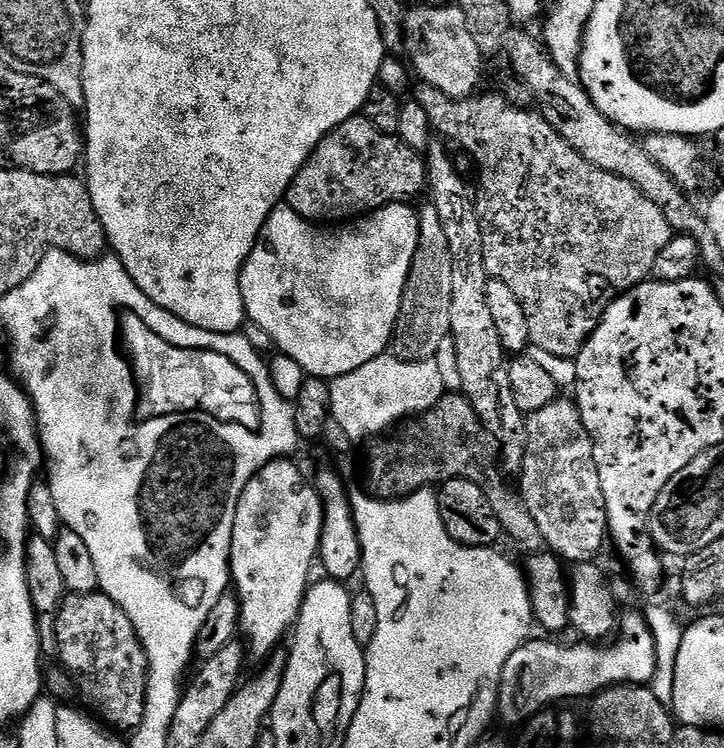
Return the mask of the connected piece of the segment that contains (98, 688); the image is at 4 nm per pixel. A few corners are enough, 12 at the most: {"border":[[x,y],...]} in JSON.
{"border":[[103,591],[64,597],[60,660],[99,717],[145,717],[148,654]]}

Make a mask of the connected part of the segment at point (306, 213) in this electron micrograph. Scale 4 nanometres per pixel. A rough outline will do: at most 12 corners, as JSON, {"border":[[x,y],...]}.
{"border":[[367,115],[312,152],[287,207],[348,222],[428,188],[425,157]]}

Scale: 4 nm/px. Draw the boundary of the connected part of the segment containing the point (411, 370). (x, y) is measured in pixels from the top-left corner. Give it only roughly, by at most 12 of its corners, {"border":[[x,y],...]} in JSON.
{"border":[[374,358],[338,381],[354,442],[446,394],[435,359]]}

